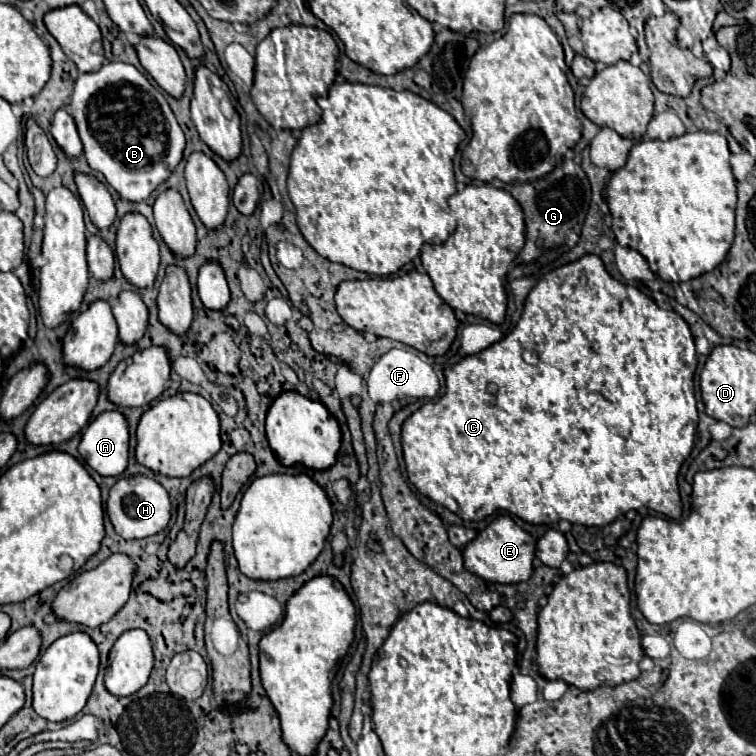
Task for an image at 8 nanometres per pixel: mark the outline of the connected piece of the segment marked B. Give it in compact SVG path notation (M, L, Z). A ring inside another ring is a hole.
M110 61L94 73L80 73L66 109L76 119L88 165L100 171L122 199L146 199L182 159L186 139L166 97L130 63Z

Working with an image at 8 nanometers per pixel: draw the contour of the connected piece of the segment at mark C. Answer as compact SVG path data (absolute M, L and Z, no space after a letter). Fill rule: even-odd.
M584 255L582 259L558 267L552 273L544 275L538 281L538 285L528 293L524 301L522 317L516 323L514 331L506 335L502 341L486 347L476 355L464 357L460 363L446 369L444 371L446 393L436 403L422 405L404 421L402 449L404 449L408 479L416 485L416 489L422 495L444 505L446 509L450 509L452 513L456 513L466 521L482 521L484 517L496 511L506 511L534 525L548 525L564 519L586 527L602 527L612 523L620 515L640 507L654 509L656 513L662 513L670 519L680 519L682 501L678 493L678 471L684 459L692 451L696 427L698 427L694 373L696 373L696 349L694 349L694 335L690 331L690 325L676 311L666 311L656 307L656 303L636 287L612 279L598 255ZM526 349L538 353L536 365L528 365L522 359L522 353ZM488 397L494 397L494 405L488 403Z

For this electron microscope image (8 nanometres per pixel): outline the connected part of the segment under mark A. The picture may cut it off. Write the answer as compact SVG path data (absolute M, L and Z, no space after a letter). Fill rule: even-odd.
M104 411L84 429L78 451L100 475L120 477L128 467L128 447L130 429L126 415Z

